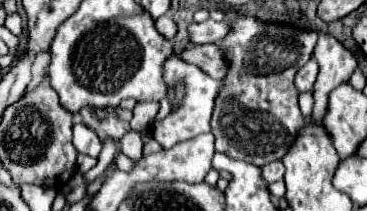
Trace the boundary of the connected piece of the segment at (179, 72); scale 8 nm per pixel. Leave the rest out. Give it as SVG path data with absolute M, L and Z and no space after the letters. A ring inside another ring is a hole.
M172 55L166 61L164 73L166 73L166 83L168 83L168 95L172 95L172 87L174 87L176 81L180 81L180 79L186 81L186 97L184 97L182 107L176 113L170 113L166 119L152 123L153 138L164 149L170 149L180 141L186 141L186 139L192 139L192 137L196 137L200 133L208 133L210 131L210 119L212 119L212 111L214 111L214 101L218 97L218 91L222 89L222 81L214 81L212 77L202 73L202 69L198 69L198 67L194 67L190 63L184 63L176 55ZM156 131L158 131L158 137L156 137Z

